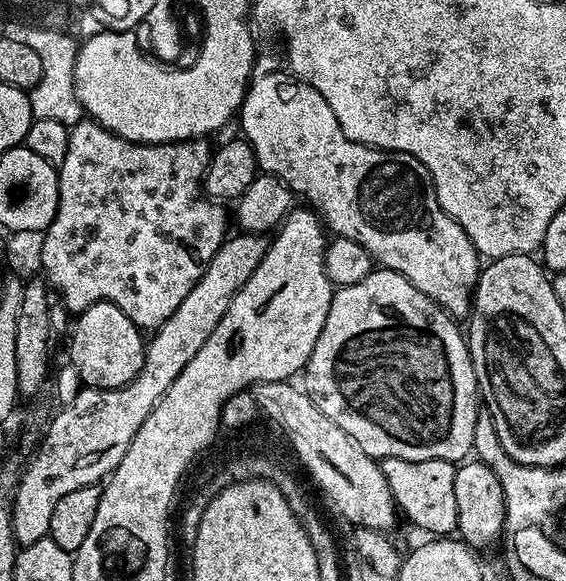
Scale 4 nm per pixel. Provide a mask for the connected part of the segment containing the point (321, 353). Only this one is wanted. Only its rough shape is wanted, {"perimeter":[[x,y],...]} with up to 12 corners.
{"perimeter":[[392,269],[332,292],[305,391],[370,457],[462,462],[456,318]]}

